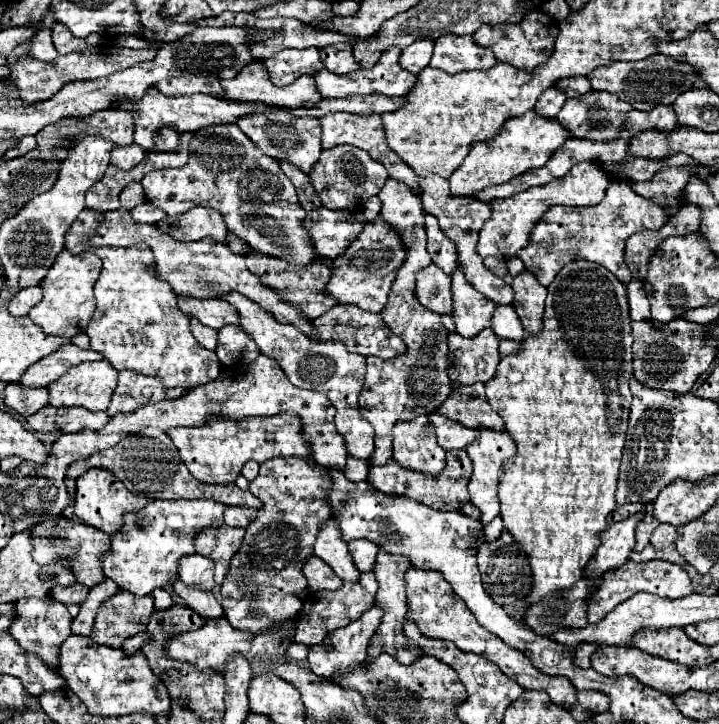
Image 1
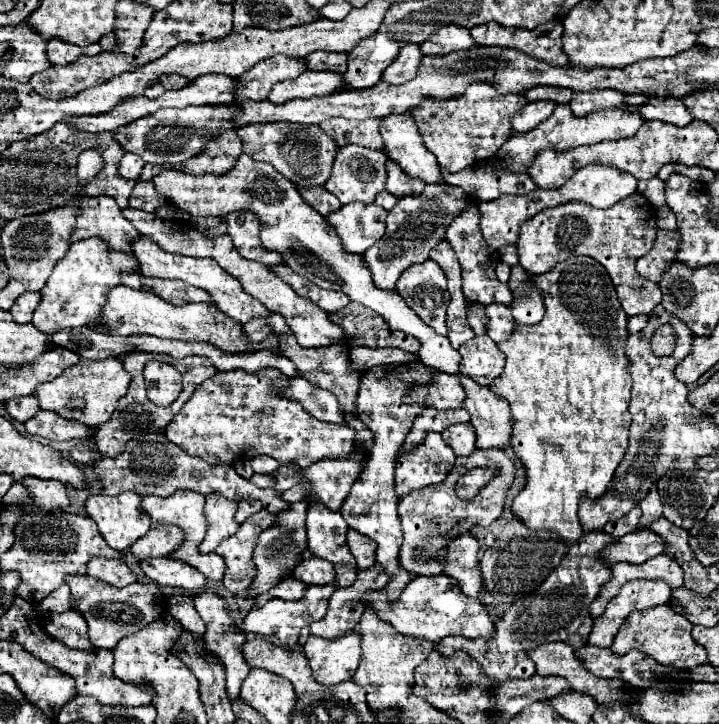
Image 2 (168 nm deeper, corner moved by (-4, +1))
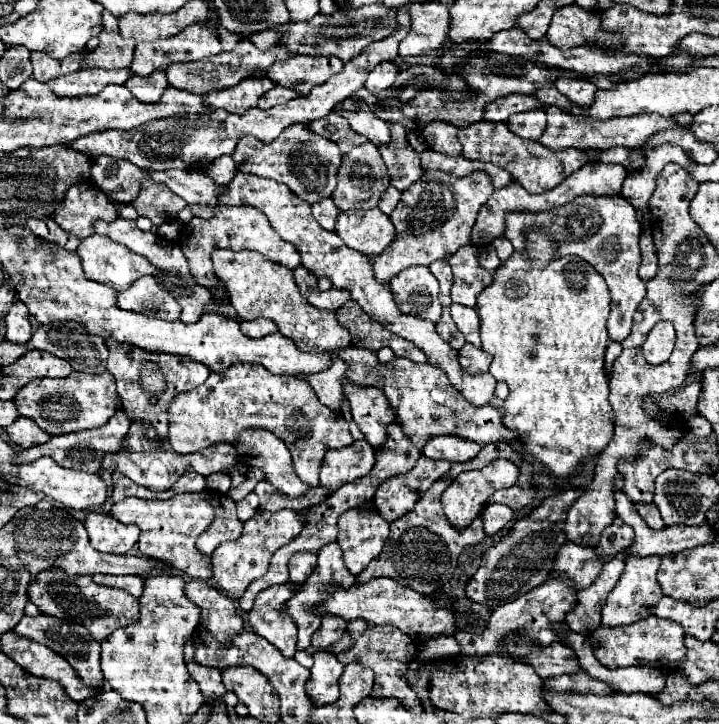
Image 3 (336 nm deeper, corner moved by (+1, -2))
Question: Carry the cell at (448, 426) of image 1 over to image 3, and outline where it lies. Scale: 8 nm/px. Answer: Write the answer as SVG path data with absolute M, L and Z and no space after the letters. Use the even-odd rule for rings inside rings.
M443 435L443 437L433 437L425 447L423 453L431 459L447 459L451 463L459 461L469 461L479 453L479 445L475 441L467 441L465 437L459 435Z

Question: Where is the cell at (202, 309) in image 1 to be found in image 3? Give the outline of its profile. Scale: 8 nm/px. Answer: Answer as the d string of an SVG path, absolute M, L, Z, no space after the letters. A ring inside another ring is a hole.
M141 277L129 289L121 291L119 293L119 307L151 313L153 317L159 317L165 321L179 319L177 299L171 297L165 289L159 289L159 285L155 285L153 277Z

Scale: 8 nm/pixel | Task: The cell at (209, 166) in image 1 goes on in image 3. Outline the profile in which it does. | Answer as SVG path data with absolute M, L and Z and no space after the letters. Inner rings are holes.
M237 173L227 185L225 189L219 193L217 197L217 203L215 205L189 205L191 207L191 213L195 217L213 217L215 215L215 209L219 207L239 207L239 205L251 205L255 209L259 209L261 213L267 215L273 231L295 245L295 249L299 251L301 255L301 265L311 271L317 279L321 277L327 277L331 279L333 287L335 289L347 289L351 293L351 299L357 301L361 305L361 309L371 317L375 319L377 323L381 323L385 329L393 331L395 335L415 343L427 357L427 363L433 365L433 367L439 367L445 371L445 375L449 377L451 385L469 401L473 403L475 407L483 407L487 405L493 395L495 395L495 385L497 381L489 375L489 373L483 373L483 375L469 375L467 371L461 369L459 361L457 361L457 351L449 347L449 343L445 343L439 333L435 331L435 325L429 321L423 321L419 317L411 317L411 315L405 315L399 311L399 307L395 305L393 301L393 295L391 295L391 289L389 285L379 285L373 277L373 269L371 269L371 257L369 255L363 255L355 249L349 249L341 237L335 233L335 231L327 231L323 229L311 215L311 207L307 201L295 197L295 193L291 193L291 189L287 189L287 185L275 181L275 179L263 179L263 177L257 177L257 175L247 175L247 173Z

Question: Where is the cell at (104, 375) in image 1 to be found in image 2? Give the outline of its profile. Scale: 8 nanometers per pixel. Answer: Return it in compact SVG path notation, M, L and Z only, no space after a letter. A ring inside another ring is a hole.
M108 358L100 362L80 360L78 364L64 370L62 376L54 378L52 382L44 382L36 386L34 396L38 398L40 410L56 412L66 420L76 420L86 426L100 426L108 422L114 410L118 410L118 400L124 396L124 392L128 392L128 384L130 384L130 376L120 360L116 358Z

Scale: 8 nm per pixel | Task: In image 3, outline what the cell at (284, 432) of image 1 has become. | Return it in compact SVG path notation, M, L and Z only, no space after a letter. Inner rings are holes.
M231 365L223 373L211 373L203 385L179 393L169 407L169 443L181 455L215 443L235 445L243 431L257 427L283 439L293 455L295 473L311 487L319 483L319 465L325 453L353 443L343 415L321 405L309 383L291 375L267 373L263 365ZM295 425L301 425L301 429L295 429Z

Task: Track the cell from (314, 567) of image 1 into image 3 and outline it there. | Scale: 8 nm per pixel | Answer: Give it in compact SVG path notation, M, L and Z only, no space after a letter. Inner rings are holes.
M299 553L291 557L289 561L289 573L291 573L291 583L293 585L303 585L307 577L315 571L317 567L317 555L313 553Z

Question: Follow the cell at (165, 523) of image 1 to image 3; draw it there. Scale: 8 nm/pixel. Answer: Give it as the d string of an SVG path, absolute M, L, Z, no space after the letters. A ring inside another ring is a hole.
M223 497L223 511L217 511L213 523L197 539L197 549L205 555L211 555L217 545L233 541L241 535L243 523L235 515L235 503L229 497Z

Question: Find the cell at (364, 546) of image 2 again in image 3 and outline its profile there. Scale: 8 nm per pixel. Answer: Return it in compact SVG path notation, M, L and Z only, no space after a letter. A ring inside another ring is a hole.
M359 507L343 513L337 527L337 543L343 551L345 565L353 575L361 573L371 559L381 553L389 535L389 523L377 511L367 513L367 517L359 517Z

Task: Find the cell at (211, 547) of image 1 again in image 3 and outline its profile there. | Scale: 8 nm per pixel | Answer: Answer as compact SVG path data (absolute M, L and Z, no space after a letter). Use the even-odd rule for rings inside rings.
M283 509L279 513L259 513L259 517L249 519L243 525L243 533L239 539L231 541L231 543L223 543L215 549L215 553L211 555L213 559L213 577L217 581L217 585L229 593L229 597L239 599L245 589L249 587L251 581L263 577L269 569L269 561L273 557L273 553L287 545L291 539L295 539L301 529L305 527L303 521L303 511L293 511L293 509Z

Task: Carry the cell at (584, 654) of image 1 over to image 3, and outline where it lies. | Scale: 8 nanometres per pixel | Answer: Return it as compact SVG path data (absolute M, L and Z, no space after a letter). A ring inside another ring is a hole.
M629 557L625 559L625 571L615 585L615 589L609 593L607 603L601 613L601 627L619 627L619 625L629 625L633 621L639 621L643 617L653 615L655 605L663 597L663 589L657 581L657 571L659 571L659 561L661 557Z

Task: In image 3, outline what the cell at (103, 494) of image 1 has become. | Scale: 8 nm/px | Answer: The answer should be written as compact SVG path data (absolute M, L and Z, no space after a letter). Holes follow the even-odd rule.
M87 511L85 527L91 539L91 545L103 553L119 553L125 555L133 549L139 539L137 525L123 525L109 513Z

